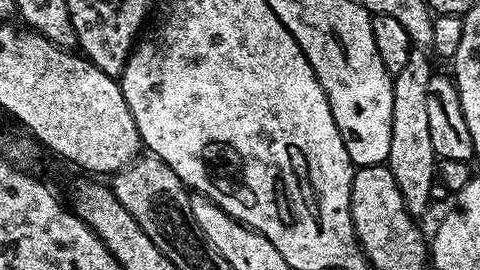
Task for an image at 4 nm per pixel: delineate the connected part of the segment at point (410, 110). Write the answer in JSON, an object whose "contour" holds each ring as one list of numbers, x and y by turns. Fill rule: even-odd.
{"contour":[[414,48,402,72,393,77,392,135,386,163,388,171,394,176,394,184,398,184,398,192,402,192,402,200,409,214,413,216,420,216,430,208,430,186,438,178,438,159,434,144,430,144,430,123,426,109,426,92,430,89,434,67,433,59,428,59,424,54,427,53,423,49]]}

